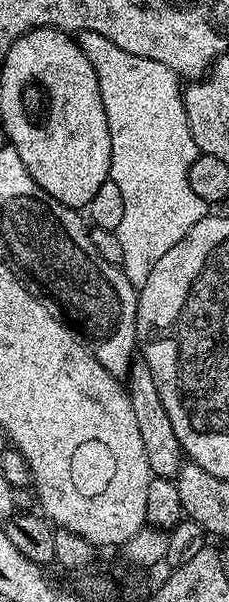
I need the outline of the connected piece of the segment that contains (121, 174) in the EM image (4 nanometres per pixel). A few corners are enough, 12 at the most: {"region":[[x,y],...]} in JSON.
{"region":[[79,30],[123,196],[120,268],[147,284],[210,203],[183,82]]}

